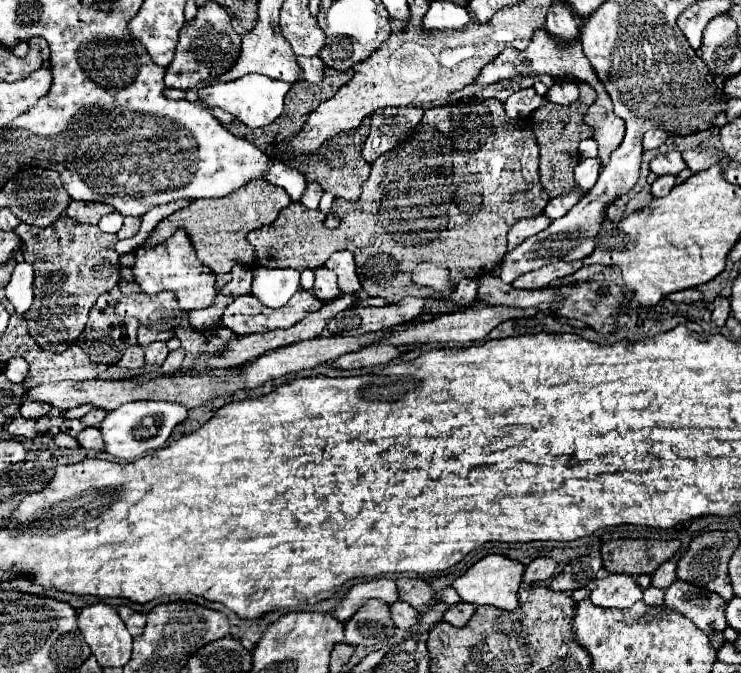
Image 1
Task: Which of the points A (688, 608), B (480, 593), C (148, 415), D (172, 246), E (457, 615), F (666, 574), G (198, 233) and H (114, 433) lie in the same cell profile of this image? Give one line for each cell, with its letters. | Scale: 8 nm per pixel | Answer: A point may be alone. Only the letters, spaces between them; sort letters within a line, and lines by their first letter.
A
B
C H
D
E
F
G

